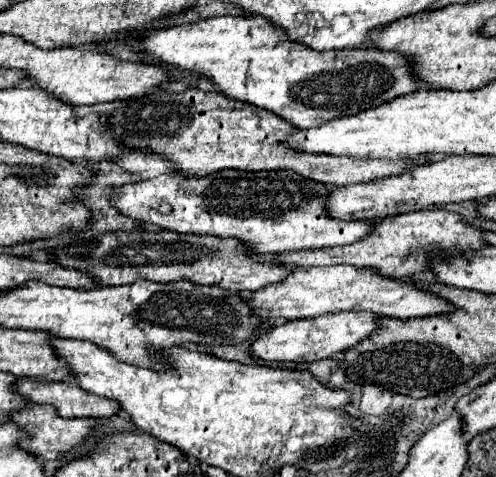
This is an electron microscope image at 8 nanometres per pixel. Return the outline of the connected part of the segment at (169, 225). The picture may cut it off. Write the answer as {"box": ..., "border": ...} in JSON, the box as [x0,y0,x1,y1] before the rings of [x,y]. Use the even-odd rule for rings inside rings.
{"box":[109,170,371,256],"border":[[[223,170],[215,172],[213,176],[205,176],[199,180],[183,180],[183,176],[175,176],[175,172],[161,174],[151,180],[125,184],[115,188],[109,194],[111,206],[117,208],[119,214],[129,216],[135,222],[155,224],[163,230],[179,232],[179,234],[209,234],[217,238],[235,238],[243,244],[243,250],[255,256],[265,254],[281,254],[289,250],[303,250],[303,248],[327,248],[327,246],[345,246],[361,240],[369,230],[371,222],[359,220],[335,220],[329,218],[325,212],[329,188],[325,184],[317,184],[307,180],[295,172],[279,170],[279,172],[239,172],[239,170]],[[159,204],[169,204],[171,212],[161,214],[157,212]]]}

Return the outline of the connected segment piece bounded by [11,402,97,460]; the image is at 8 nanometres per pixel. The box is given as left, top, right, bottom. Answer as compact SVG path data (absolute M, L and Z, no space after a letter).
M33 402L15 410L11 414L11 422L15 422L25 432L25 440L19 444L19 448L25 452L31 452L39 460L57 460L61 454L77 448L79 444L83 444L83 440L89 436L89 432L97 424L97 420L91 420L91 418L89 420L87 418L61 418L55 412L55 408L47 404L33 404Z

